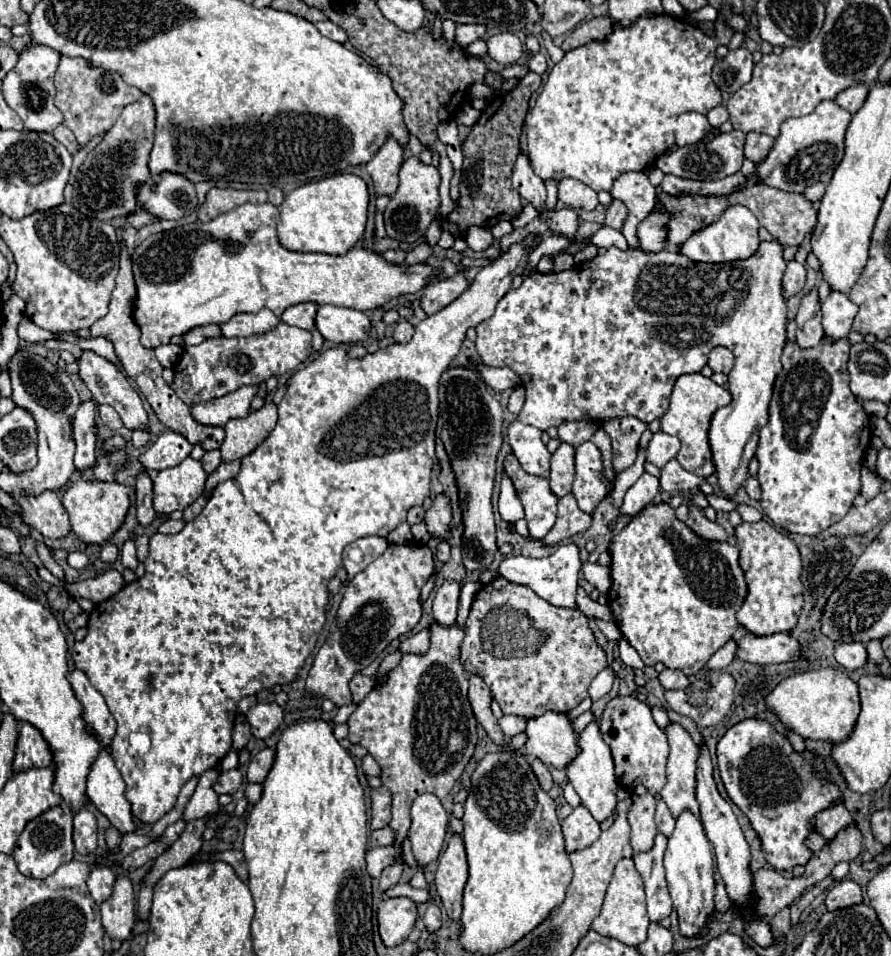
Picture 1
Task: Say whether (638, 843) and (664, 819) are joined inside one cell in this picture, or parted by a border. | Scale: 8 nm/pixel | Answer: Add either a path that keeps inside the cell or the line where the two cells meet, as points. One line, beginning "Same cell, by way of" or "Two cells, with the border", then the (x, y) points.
Two cells, with the border (658, 796), (657, 808), (655, 811), (655, 821), (659, 833)

